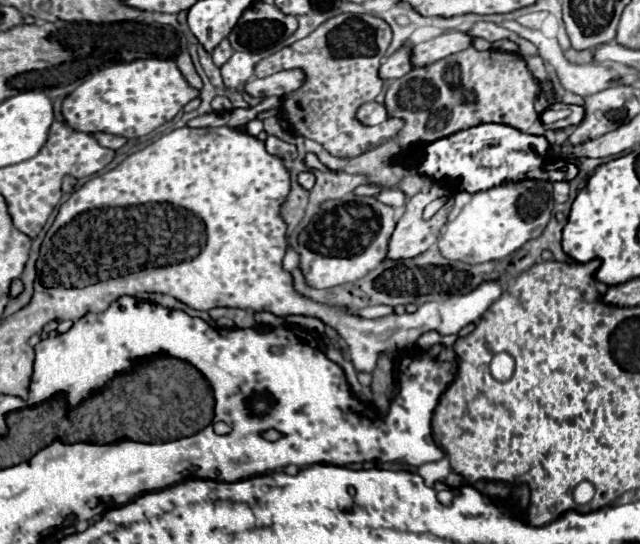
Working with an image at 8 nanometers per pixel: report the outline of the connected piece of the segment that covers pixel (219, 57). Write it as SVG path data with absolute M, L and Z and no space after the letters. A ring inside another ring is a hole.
M224 39L224 41L220 41L220 45L212 51L212 59L214 59L214 65L216 67L222 67L230 57L232 57L232 53L234 53L234 49L230 49L230 43L228 43L228 39Z

